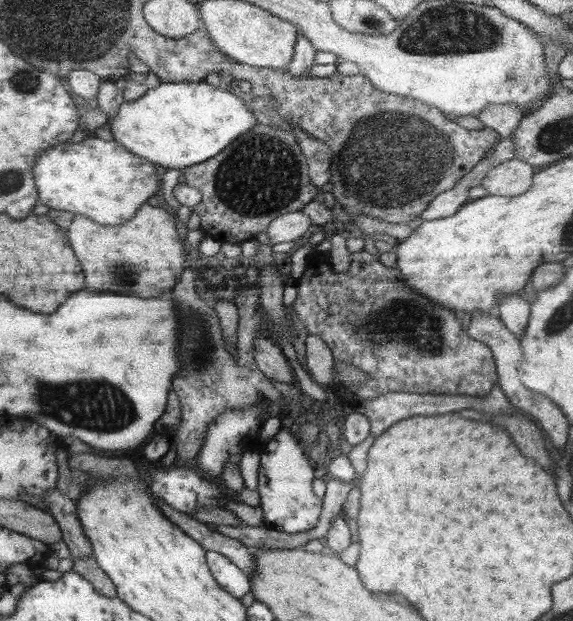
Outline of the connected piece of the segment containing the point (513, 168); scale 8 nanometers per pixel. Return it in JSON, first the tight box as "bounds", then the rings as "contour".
{"bounds":[481,158,535,197],"contour":[[[515,158],[494,167],[481,184],[490,195],[514,197],[530,189],[534,175],[535,169],[532,166]]]}

